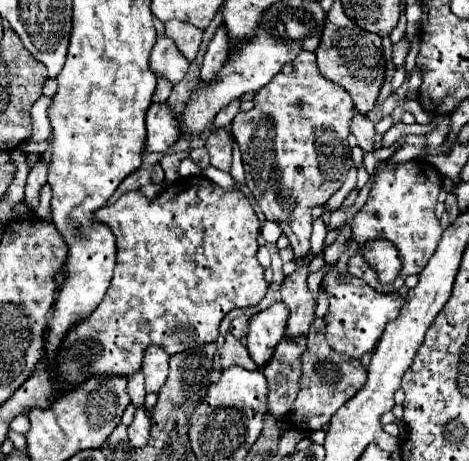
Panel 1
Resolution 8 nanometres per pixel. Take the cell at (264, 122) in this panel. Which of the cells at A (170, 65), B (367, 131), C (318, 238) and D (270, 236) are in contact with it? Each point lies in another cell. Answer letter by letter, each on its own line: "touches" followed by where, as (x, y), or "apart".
A: apart
B: touches (351, 120)
C: touches (311, 234)
D: touches (277, 223)

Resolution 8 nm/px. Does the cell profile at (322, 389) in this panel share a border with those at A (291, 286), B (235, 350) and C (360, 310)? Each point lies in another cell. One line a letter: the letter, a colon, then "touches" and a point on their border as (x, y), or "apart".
A: touches (310, 325)
B: apart
C: touches (332, 347)

